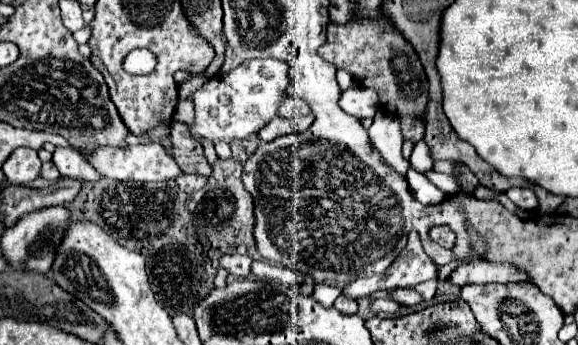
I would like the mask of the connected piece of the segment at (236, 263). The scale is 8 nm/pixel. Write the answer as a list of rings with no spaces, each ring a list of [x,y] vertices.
[[[226,255],[226,257],[222,257],[220,267],[224,267],[234,277],[246,279],[250,275],[250,263],[252,263],[252,259],[246,255]]]

